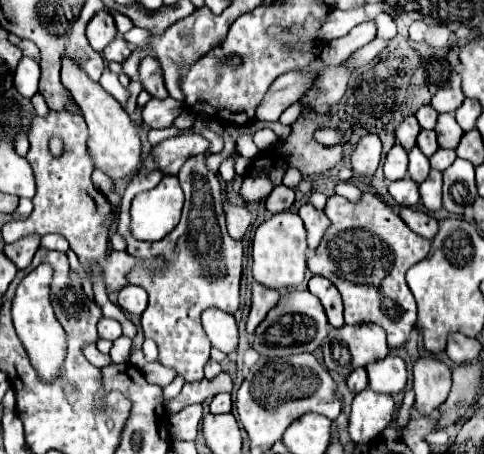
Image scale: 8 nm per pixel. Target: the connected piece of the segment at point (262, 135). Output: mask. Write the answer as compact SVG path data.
M260 128L260 130L256 130L256 134L254 134L254 144L258 146L260 152L268 150L268 148L274 146L276 142L278 142L278 136L276 136L270 128Z

